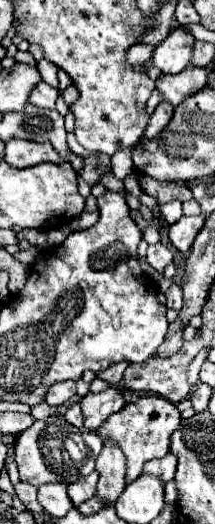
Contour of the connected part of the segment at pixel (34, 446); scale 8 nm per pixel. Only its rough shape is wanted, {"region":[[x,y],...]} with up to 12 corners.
{"region":[[64,418],[20,432],[20,480],[70,484],[94,470],[80,430]]}

